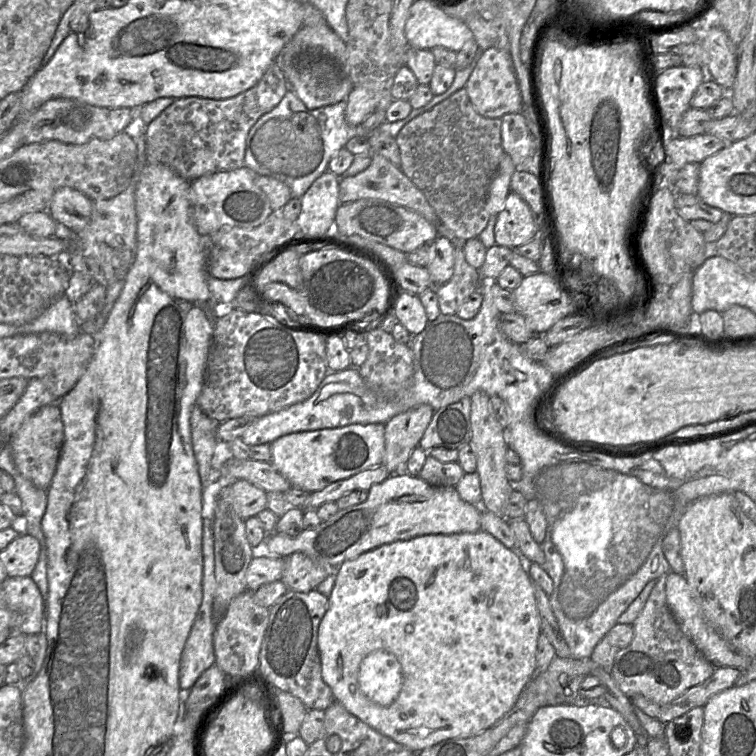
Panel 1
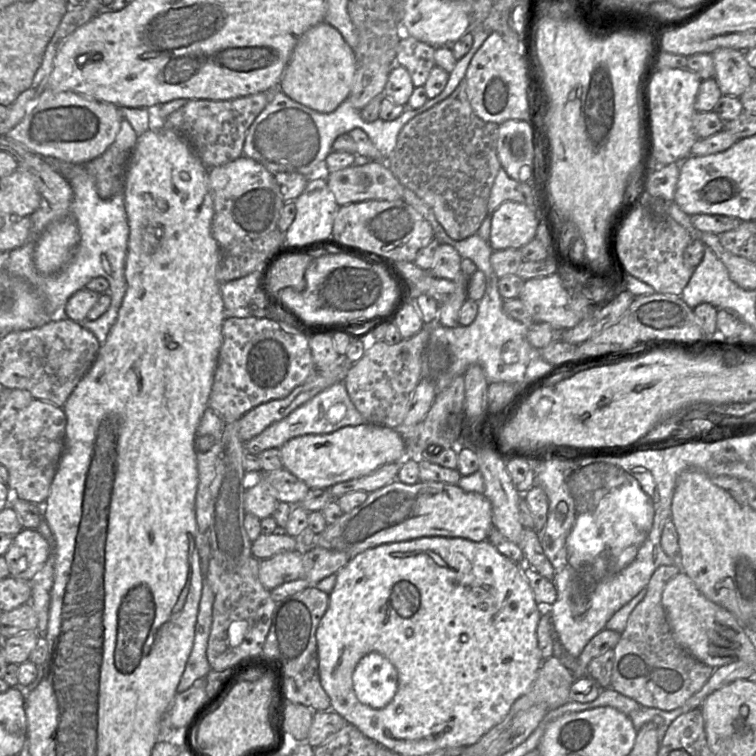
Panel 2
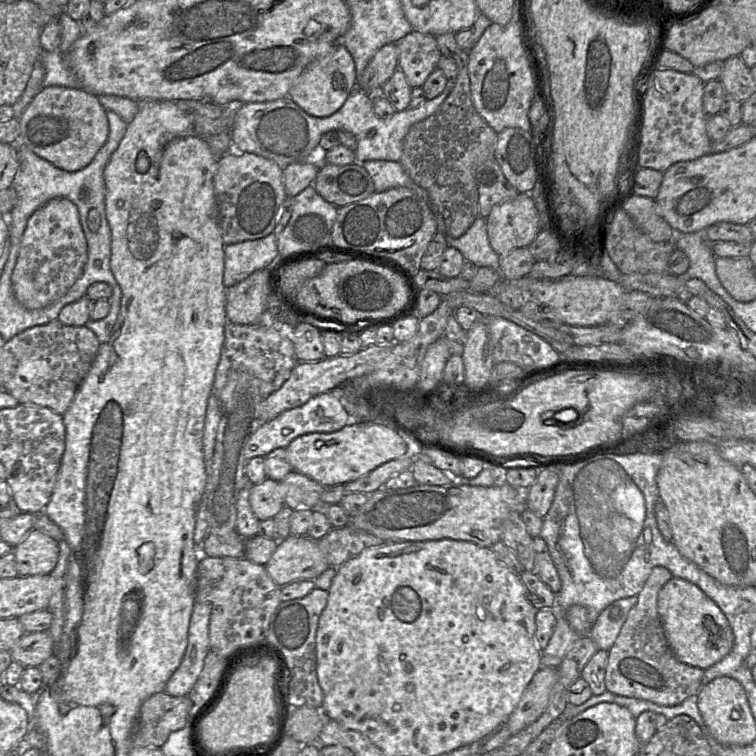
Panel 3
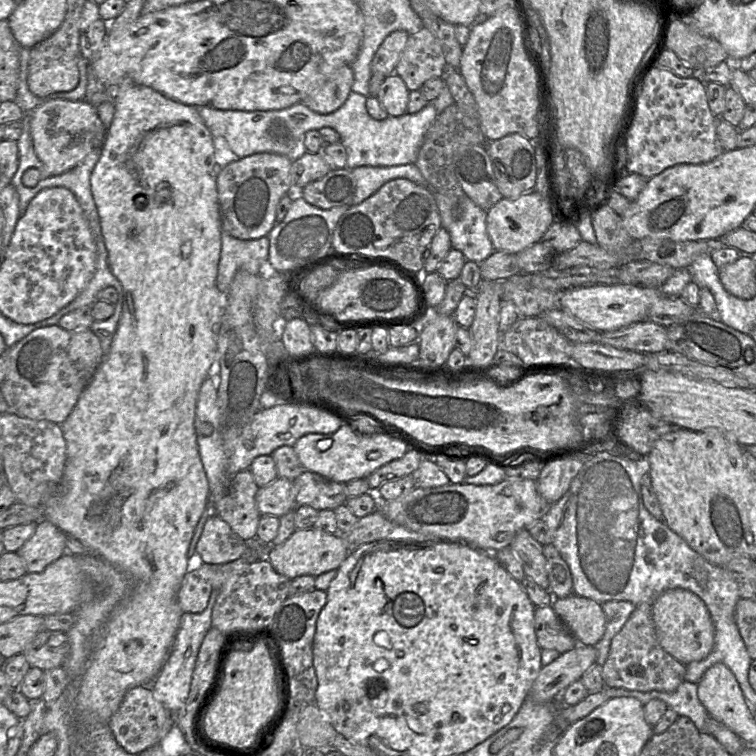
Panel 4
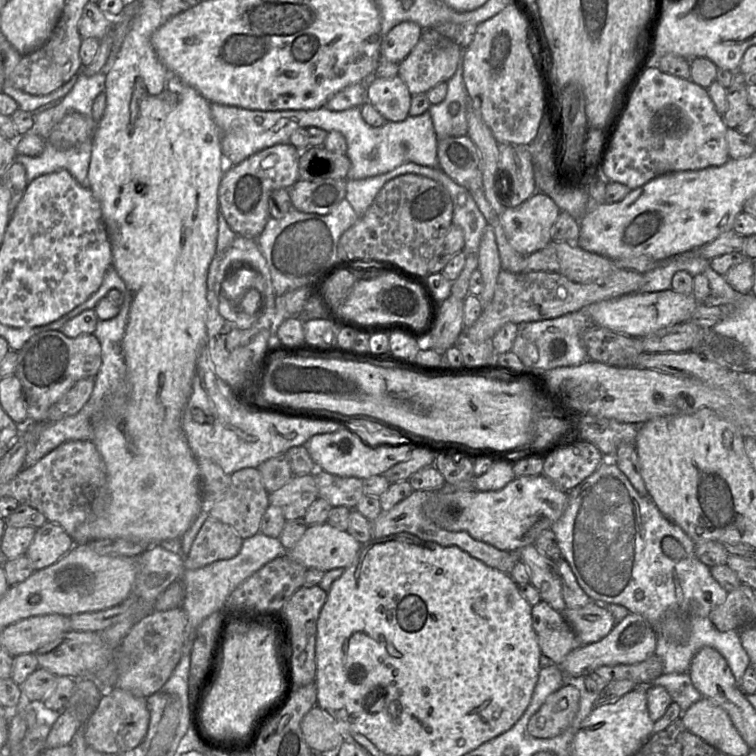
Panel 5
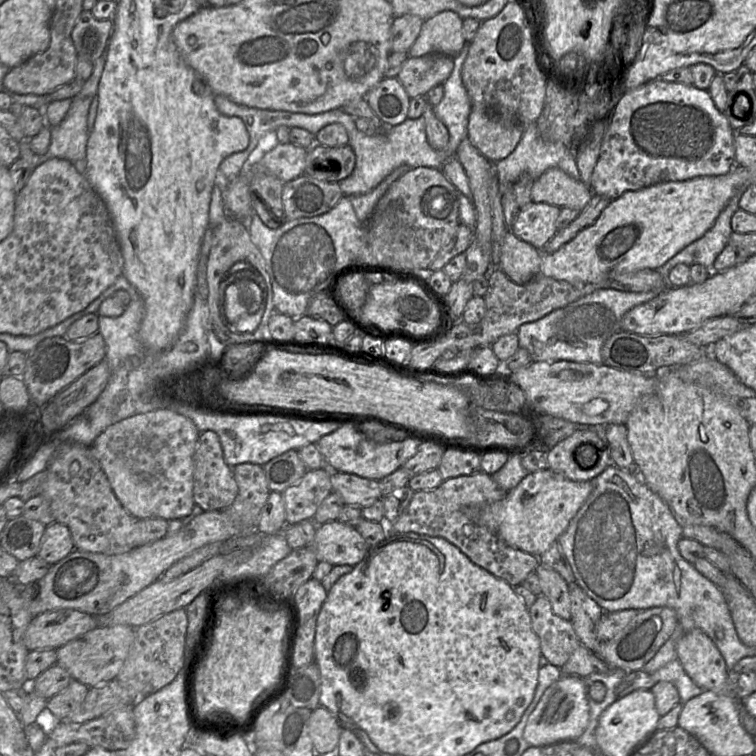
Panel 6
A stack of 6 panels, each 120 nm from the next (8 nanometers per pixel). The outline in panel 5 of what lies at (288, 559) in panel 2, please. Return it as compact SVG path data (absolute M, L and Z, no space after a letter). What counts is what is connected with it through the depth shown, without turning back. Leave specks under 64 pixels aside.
M328 523L308 526L300 540L286 554L306 569L316 568L327 572L336 568L349 567L361 548L359 543L346 530L339 530Z

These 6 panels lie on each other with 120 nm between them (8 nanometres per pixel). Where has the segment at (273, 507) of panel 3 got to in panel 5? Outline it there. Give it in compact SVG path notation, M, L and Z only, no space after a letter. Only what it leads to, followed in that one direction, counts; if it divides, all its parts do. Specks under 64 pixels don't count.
M313 474L293 476L280 489L269 493L269 504L281 509L286 520L303 518L308 507L318 498Z

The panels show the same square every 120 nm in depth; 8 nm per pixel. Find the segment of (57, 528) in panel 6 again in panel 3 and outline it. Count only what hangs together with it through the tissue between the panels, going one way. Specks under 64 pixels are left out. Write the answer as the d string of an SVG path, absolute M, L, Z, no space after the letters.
M31 530L12 550L18 576L49 575L59 558L56 540L39 530Z

